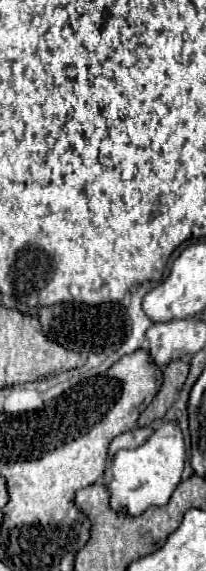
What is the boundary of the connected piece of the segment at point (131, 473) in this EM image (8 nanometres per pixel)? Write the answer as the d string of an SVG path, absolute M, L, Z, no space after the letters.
M161 419L157 421L151 437L137 449L119 451L113 457L113 465L107 469L107 489L111 495L111 507L115 511L129 511L131 515L141 515L147 507L165 505L181 481L185 465L185 443L177 421Z

